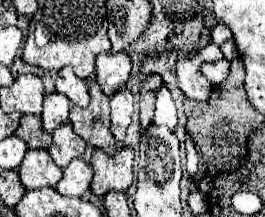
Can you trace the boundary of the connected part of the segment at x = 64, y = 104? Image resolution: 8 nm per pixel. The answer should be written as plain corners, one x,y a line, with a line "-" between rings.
53,92
53,94
45,96
45,104
43,104
43,112
41,112
43,130
47,134
51,134
55,128
63,126
69,118
69,108
71,108
71,102
63,94

